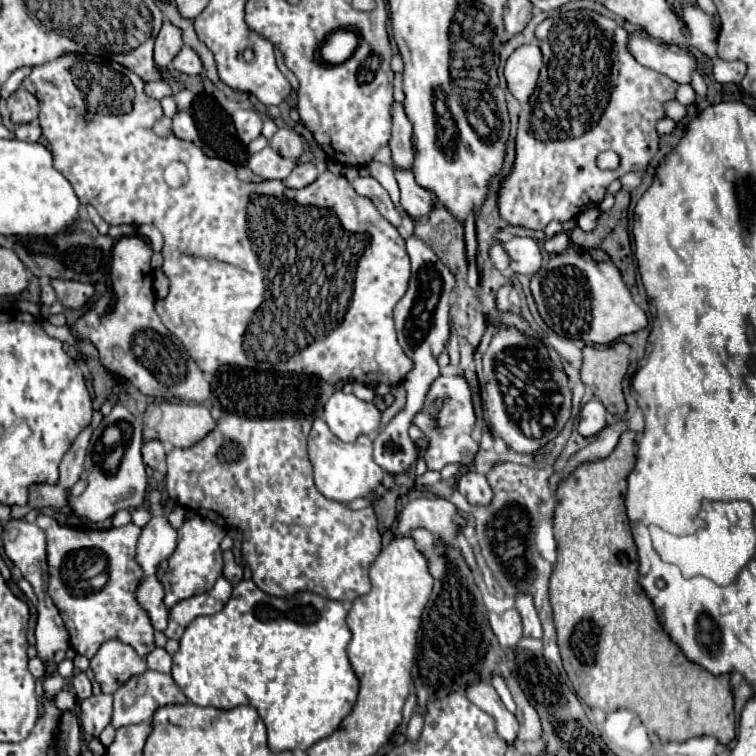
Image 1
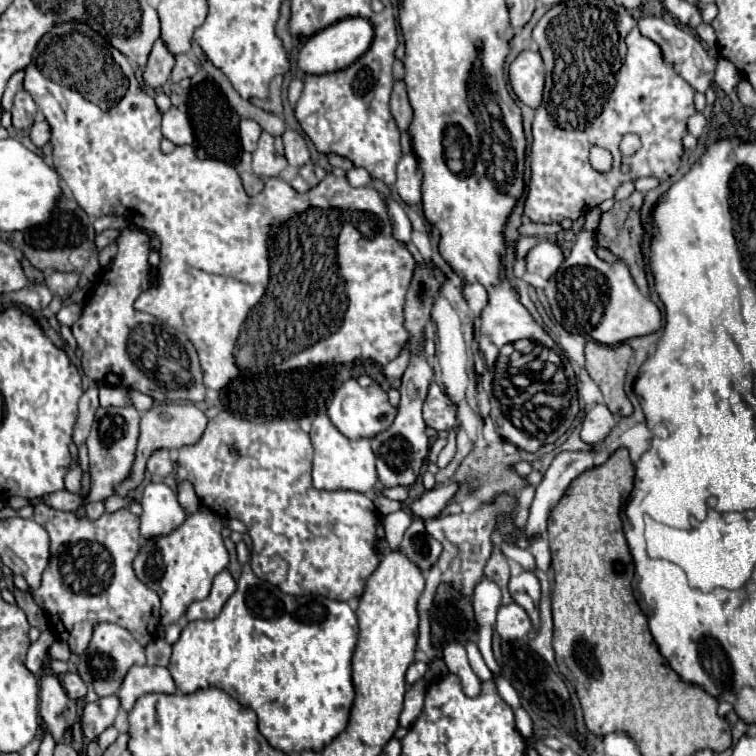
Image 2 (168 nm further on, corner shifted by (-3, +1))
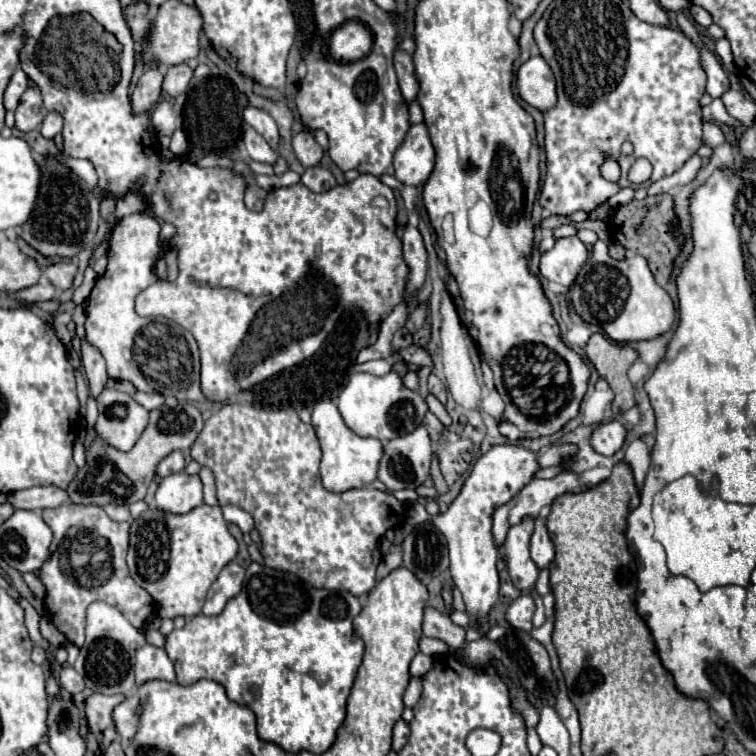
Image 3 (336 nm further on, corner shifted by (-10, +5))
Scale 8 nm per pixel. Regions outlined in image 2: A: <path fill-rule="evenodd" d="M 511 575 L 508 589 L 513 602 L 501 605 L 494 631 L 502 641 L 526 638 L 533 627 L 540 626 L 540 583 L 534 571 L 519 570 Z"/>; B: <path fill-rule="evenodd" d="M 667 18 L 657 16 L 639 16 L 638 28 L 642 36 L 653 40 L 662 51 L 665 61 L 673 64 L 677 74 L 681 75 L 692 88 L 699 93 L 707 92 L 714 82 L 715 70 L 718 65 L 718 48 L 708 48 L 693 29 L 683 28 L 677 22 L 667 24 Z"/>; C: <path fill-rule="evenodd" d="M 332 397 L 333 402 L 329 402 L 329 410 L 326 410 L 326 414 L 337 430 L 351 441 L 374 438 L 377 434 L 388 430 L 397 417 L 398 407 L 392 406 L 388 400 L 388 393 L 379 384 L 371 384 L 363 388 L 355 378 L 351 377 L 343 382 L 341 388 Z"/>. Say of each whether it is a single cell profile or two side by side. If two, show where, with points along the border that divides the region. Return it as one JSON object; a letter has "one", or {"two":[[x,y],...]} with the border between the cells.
{"A":{"two":[[513,601],[528,615],[532,626]]},"B":"one","C":"one"}

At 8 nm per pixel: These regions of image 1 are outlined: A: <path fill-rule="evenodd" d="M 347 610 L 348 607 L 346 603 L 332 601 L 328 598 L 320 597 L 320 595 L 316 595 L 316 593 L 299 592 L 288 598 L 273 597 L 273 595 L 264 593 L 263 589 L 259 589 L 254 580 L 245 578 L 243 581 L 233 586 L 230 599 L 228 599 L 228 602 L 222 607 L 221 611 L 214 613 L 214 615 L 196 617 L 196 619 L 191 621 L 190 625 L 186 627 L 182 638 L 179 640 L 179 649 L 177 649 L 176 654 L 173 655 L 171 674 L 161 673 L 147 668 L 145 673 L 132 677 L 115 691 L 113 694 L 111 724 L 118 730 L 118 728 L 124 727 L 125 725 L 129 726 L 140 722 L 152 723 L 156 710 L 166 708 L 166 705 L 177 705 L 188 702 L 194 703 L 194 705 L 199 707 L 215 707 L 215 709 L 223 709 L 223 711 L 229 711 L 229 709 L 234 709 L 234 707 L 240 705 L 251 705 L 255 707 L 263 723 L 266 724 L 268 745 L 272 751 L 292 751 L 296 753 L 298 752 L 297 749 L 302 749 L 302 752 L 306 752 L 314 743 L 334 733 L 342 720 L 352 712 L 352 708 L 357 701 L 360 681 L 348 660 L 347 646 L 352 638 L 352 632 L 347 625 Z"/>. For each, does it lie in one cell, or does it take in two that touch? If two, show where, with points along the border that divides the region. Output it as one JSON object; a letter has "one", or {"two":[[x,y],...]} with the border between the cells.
{"A":{"two":[[171,674],[170,676],[173,681],[189,701]]}}

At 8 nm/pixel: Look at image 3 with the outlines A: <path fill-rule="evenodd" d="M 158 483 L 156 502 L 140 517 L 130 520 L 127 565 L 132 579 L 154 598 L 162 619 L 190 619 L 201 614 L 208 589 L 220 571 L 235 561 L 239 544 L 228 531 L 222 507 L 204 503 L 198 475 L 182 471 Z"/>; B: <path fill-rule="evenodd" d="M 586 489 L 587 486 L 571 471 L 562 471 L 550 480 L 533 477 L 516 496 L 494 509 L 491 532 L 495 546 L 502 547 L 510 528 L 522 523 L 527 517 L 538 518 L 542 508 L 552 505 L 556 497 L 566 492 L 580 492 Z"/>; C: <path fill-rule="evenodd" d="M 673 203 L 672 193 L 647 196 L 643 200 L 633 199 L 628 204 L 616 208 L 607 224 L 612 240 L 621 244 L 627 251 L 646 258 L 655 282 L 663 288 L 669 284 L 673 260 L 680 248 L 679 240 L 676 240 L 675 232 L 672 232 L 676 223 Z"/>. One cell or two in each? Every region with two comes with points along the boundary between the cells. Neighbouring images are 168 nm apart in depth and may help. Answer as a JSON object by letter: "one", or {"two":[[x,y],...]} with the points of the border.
{"A":{"two":[[203,501],[200,505],[180,514],[163,511],[152,505]]},"B":"one","C":"one"}

